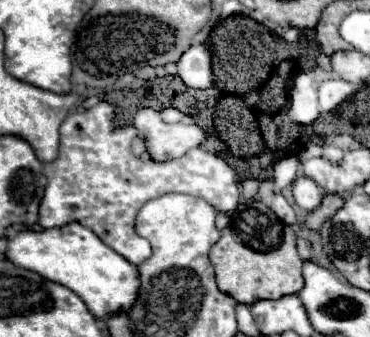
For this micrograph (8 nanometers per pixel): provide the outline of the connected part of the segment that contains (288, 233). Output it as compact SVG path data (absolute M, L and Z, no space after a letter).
M255 200L239 204L239 208L231 214L219 242L209 252L219 290L237 302L245 302L247 306L257 300L275 300L287 294L297 294L303 288L303 260L297 254L295 238L295 232L285 226L265 204Z

